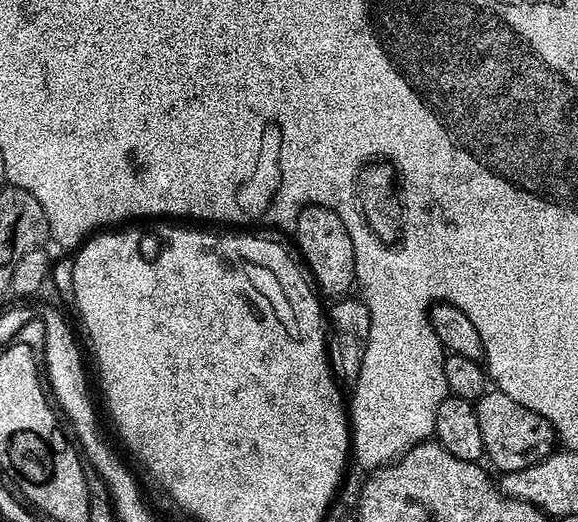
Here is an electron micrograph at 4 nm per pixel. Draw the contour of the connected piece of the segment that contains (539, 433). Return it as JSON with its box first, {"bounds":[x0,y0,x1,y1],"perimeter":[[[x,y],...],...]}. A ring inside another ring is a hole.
{"bounds":[474,390,555,473],"perimeter":[[[487,390],[486,394],[474,403],[474,412],[476,421],[480,421],[480,437],[484,437],[485,458],[490,458],[489,466],[499,467],[499,472],[505,473],[536,465],[542,459],[547,459],[555,450],[554,426],[544,417],[540,417],[540,413],[532,413],[532,409],[512,401],[512,397],[500,390]]]}

